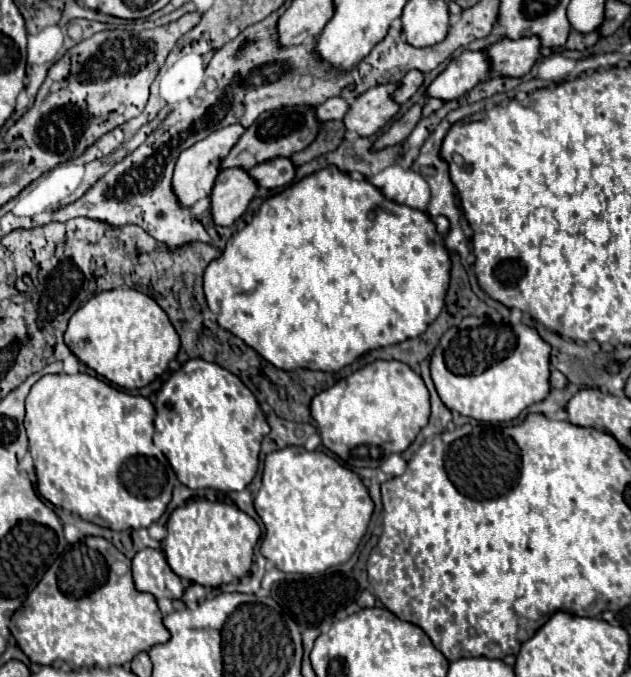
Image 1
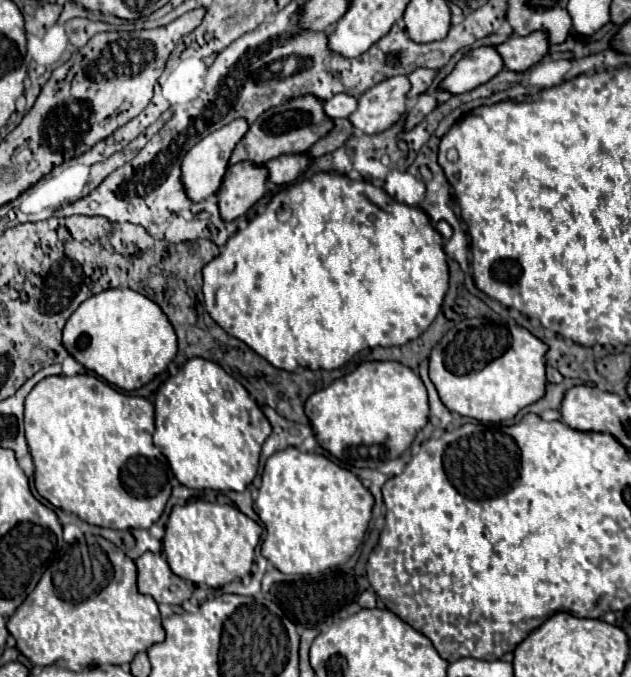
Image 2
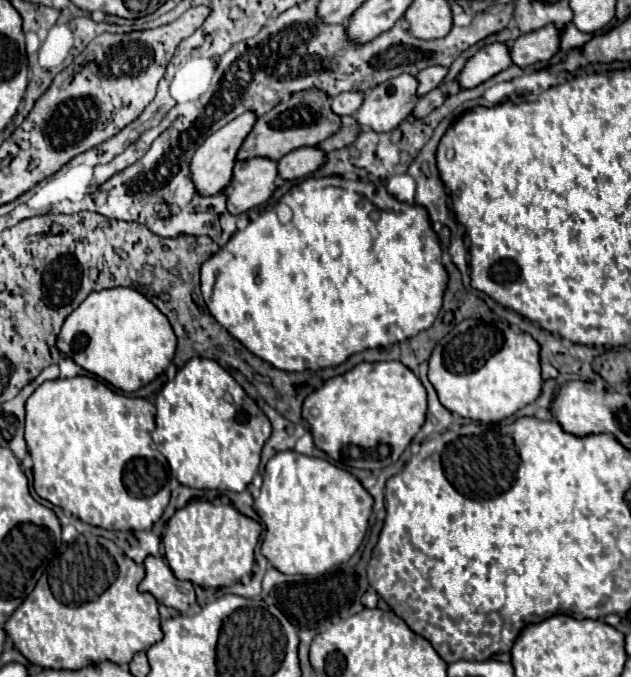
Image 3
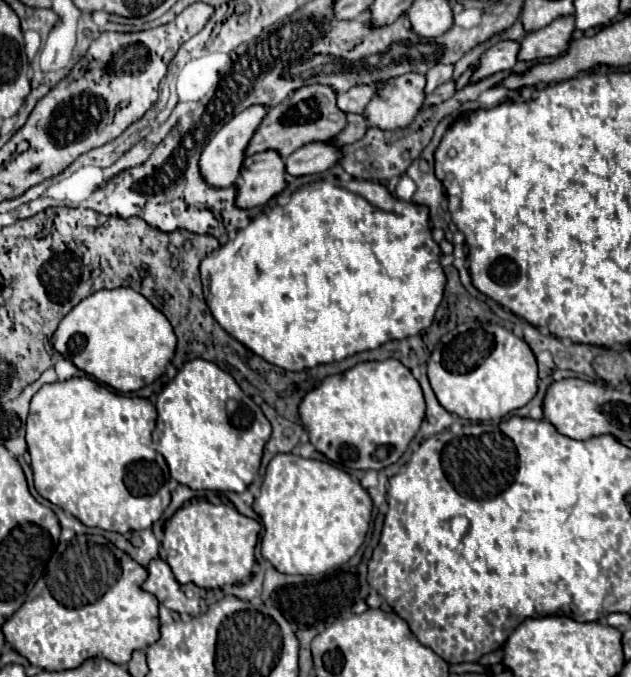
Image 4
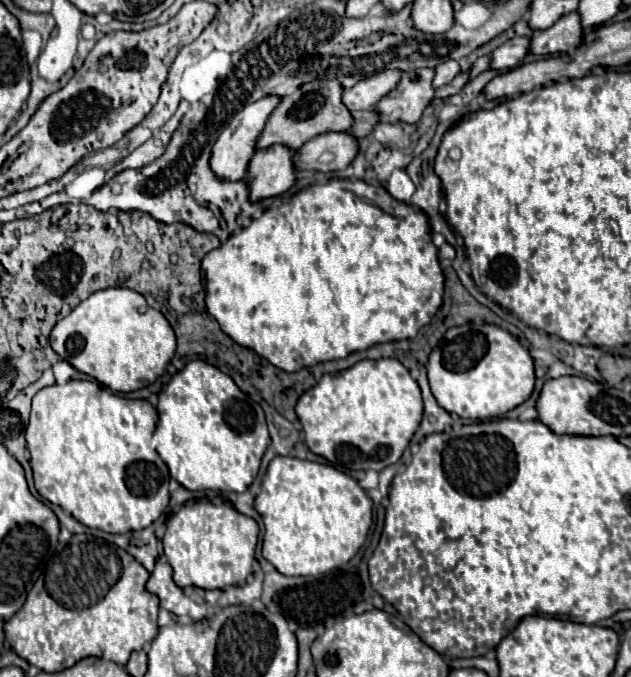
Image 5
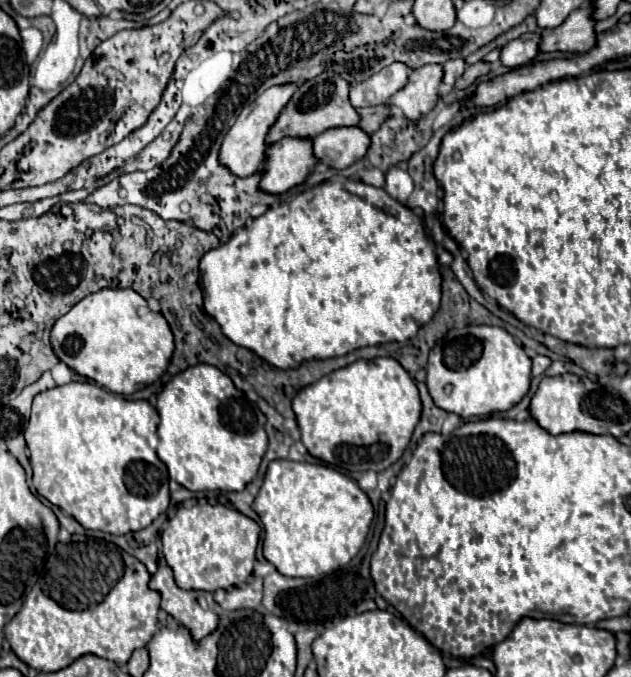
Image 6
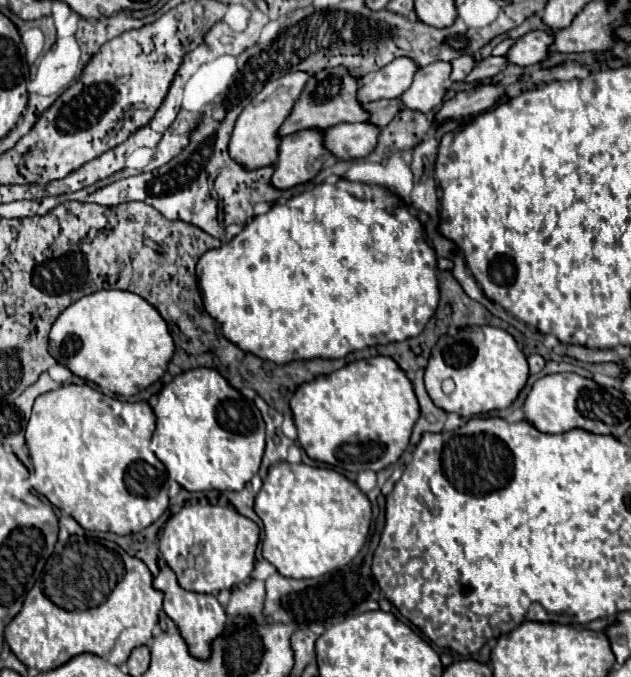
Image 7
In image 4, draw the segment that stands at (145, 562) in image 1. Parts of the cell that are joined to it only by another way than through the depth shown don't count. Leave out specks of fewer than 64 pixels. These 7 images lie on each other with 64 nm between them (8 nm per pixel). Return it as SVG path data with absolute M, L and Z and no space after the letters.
M156 558L152 564L148 564L148 578L140 588L154 594L160 604L178 614L200 614L199 588L192 583L180 584L174 578L168 562L162 558Z

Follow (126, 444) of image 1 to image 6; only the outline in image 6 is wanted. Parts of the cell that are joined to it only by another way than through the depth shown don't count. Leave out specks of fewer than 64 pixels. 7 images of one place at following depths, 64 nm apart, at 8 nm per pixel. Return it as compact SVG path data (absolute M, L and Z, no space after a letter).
M70 382L36 394L24 432L34 470L32 484L50 504L74 516L88 530L128 534L150 526L170 504L168 470L156 456L160 416L147 400L126 400L90 382Z

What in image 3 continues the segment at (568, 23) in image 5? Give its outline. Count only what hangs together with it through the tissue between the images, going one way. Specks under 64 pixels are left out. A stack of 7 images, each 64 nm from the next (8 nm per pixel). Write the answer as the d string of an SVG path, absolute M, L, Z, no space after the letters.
M552 24L518 36L514 42L508 44L508 52L512 56L512 64L518 68L532 66L536 62L550 60L560 48L560 30Z

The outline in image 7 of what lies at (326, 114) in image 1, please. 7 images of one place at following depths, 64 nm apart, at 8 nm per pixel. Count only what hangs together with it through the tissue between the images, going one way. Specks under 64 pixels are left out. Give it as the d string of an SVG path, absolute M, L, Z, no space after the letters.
M396 58L388 66L380 68L374 78L360 84L356 94L358 102L368 104L382 98L398 98L412 84L412 76L416 70L418 66L410 58Z

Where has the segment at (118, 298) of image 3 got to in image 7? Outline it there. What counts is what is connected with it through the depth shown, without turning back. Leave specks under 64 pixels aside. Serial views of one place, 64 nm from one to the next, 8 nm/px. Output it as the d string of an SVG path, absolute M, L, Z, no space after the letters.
M100 290L66 308L50 330L50 354L72 374L116 396L134 396L164 376L174 342L160 312L142 296L124 290Z

